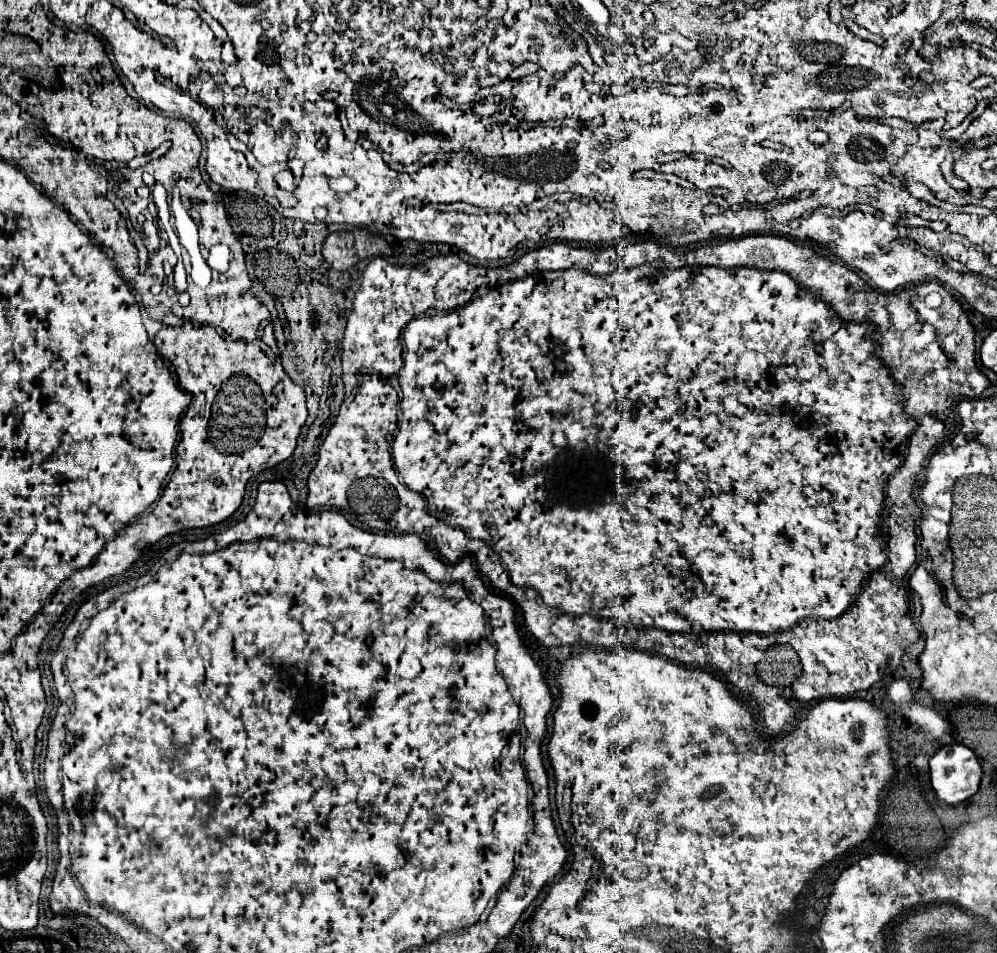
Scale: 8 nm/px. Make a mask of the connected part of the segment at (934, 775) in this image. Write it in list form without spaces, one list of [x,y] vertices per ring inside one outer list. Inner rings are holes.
[[[942,745],[930,759],[930,783],[948,805],[958,805],[978,791],[980,763],[964,745]]]

